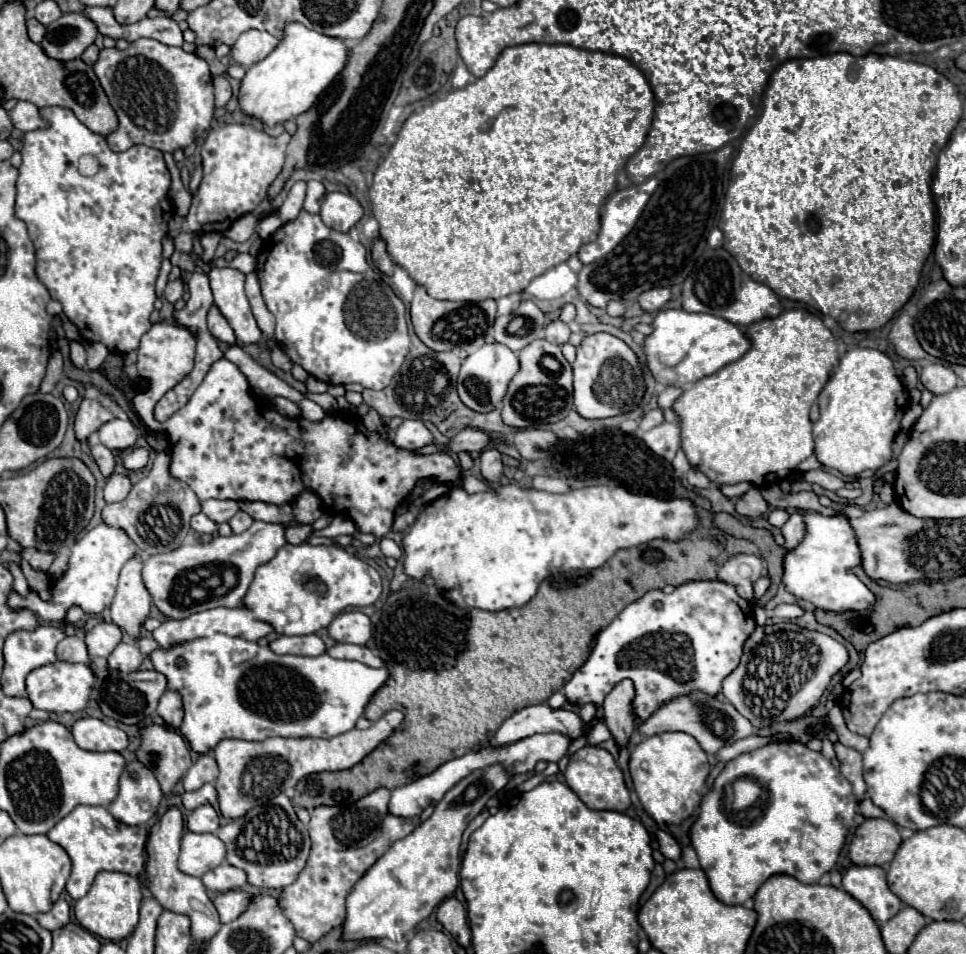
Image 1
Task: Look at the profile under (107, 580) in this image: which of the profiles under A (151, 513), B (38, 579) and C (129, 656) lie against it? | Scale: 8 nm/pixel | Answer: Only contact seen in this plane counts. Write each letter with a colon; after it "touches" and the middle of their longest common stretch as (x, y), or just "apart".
A: touches (125, 533)
B: touches (40, 595)
C: apart

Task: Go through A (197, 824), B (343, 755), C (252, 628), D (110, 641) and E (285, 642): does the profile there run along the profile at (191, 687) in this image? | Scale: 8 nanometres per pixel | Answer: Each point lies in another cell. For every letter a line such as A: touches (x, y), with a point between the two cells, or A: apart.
A: apart
B: touches (281, 736)
C: touches (208, 636)
D: apart
E: touches (293, 654)

